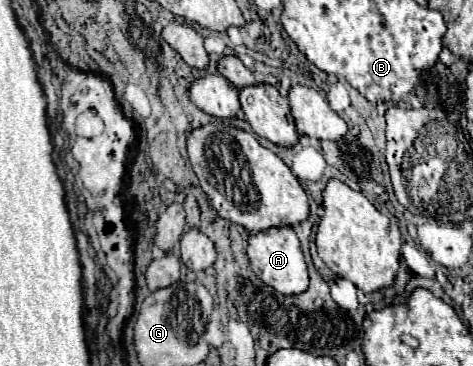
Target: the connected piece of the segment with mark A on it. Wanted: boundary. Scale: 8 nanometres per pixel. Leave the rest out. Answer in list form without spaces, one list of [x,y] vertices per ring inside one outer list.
[[[271,229],[267,233],[249,235],[247,249],[251,271],[269,287],[273,287],[281,295],[301,295],[309,287],[309,273],[303,259],[303,251],[299,239],[293,229]]]

